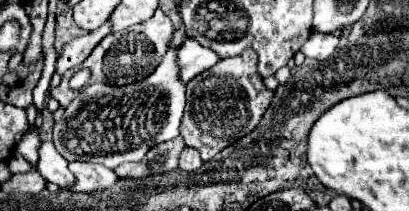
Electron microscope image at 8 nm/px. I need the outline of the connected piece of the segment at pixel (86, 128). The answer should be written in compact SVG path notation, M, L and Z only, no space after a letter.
M181 27L173 33L171 49L161 65L143 81L125 87L103 83L83 87L53 127L55 149L67 161L91 161L115 169L125 161L141 161L151 147L175 139L185 107L185 85L179 81L179 69L175 65L175 49L183 39L185 31Z

